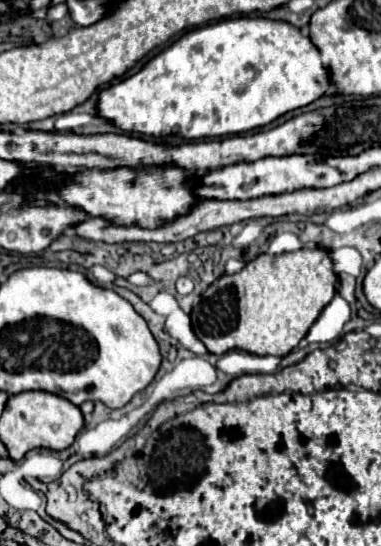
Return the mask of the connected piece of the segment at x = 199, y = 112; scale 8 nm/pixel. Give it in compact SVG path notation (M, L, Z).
M229 18L223 22L215 22L203 28L195 28L193 32L183 34L177 42L173 42L171 46L167 46L163 52L159 52L153 60L149 60L141 72L125 78L123 82L103 90L99 94L99 116L111 120L117 128L121 128L123 132L141 132L147 136L181 136L185 140L199 140L199 138L217 138L217 136L229 136L229 134L239 134L239 132L249 132L261 126L271 124L273 120L277 120L279 116L297 110L301 106L311 104L313 100L321 98L327 94L331 86L331 72L329 68L325 68L319 60L319 50L315 48L315 44L311 42L309 36L303 36L299 32L299 28L295 28L289 22L279 22L279 20L269 20L269 18Z

